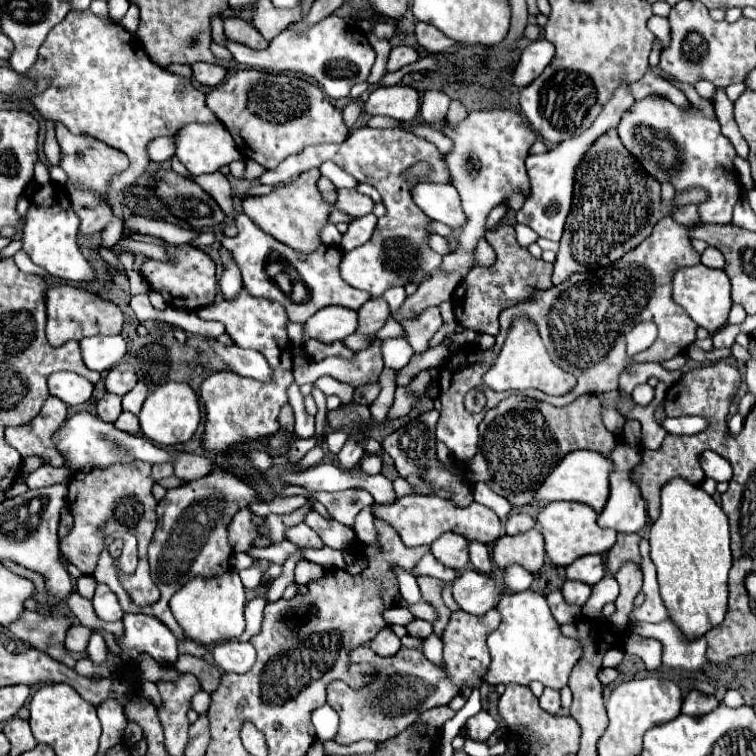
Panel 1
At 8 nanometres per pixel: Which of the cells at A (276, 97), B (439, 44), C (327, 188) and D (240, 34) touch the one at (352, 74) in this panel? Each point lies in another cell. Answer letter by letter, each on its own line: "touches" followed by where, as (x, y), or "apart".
A: touches (290, 74)
B: apart
C: apart
D: touches (246, 45)

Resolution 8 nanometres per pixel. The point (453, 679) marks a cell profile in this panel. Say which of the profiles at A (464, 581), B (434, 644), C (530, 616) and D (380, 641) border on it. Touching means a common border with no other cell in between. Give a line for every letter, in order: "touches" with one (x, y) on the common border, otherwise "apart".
A: touches (476, 614)
B: touches (430, 659)
C: touches (487, 644)
D: touches (382, 655)

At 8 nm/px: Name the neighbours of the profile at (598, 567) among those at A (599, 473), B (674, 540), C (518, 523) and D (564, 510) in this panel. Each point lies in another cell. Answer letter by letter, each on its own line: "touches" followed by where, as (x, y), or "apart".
A: apart
B: apart
C: apart
D: touches (582, 556)

